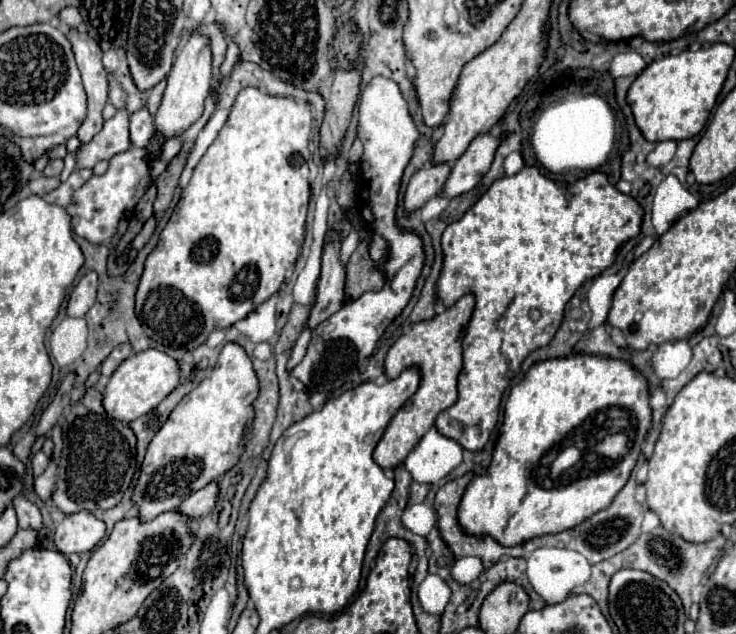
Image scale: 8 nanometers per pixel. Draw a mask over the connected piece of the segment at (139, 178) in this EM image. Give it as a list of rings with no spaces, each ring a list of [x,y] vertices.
[[[132,146],[130,150],[116,154],[110,160],[106,174],[92,176],[82,188],[78,188],[74,192],[72,202],[66,206],[66,212],[72,218],[74,232],[92,244],[108,244],[108,240],[116,232],[120,216],[128,210],[134,210],[136,202],[142,198],[142,194],[150,182],[148,170],[150,170],[148,152],[144,148]]]

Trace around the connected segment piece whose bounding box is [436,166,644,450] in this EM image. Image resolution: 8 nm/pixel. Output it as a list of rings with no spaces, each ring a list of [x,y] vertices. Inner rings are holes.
[[[526,166],[524,170],[520,170],[518,174],[514,176],[504,176],[504,178],[498,178],[490,188],[488,192],[456,222],[448,224],[448,228],[444,230],[442,234],[442,250],[444,250],[444,266],[442,266],[442,272],[440,272],[440,278],[438,278],[438,298],[444,302],[444,305],[448,308],[455,304],[457,297],[462,297],[463,292],[472,292],[476,296],[476,306],[474,306],[474,314],[472,314],[472,320],[466,328],[466,336],[464,336],[464,368],[460,372],[460,378],[458,378],[458,400],[454,406],[446,408],[444,412],[438,414],[436,418],[436,428],[438,432],[442,432],[444,436],[450,436],[452,440],[456,440],[462,448],[466,450],[482,450],[490,438],[490,432],[494,430],[496,422],[498,422],[498,410],[500,410],[500,400],[502,400],[502,394],[504,394],[504,388],[508,386],[506,384],[506,374],[508,370],[512,368],[520,368],[520,362],[536,348],[540,346],[546,346],[554,334],[558,332],[560,324],[562,324],[562,318],[564,318],[564,308],[566,304],[570,302],[570,298],[576,294],[576,290],[590,278],[596,278],[598,274],[602,274],[606,268],[610,268],[614,264],[614,258],[616,258],[616,250],[630,238],[634,238],[638,232],[640,232],[640,224],[642,224],[642,218],[644,218],[644,210],[642,206],[628,194],[622,194],[620,190],[616,190],[606,174],[602,172],[594,172],[590,176],[586,176],[584,180],[578,180],[576,184],[566,184],[566,186],[560,186],[556,182],[552,182],[550,178],[542,176],[540,170],[536,166]],[[538,310],[538,318],[532,320],[532,312]]]

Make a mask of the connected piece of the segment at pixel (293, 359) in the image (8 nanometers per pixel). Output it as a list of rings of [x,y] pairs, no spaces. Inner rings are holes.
[[[308,327],[304,328],[299,338],[296,340],[290,357],[288,359],[288,370],[292,370],[296,364],[299,364],[304,358],[307,347],[311,340],[311,331]]]

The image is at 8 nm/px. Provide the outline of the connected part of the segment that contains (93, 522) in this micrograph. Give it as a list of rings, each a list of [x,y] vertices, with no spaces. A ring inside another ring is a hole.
[[[74,512],[56,526],[54,544],[62,554],[92,550],[106,534],[106,524],[92,512]]]

